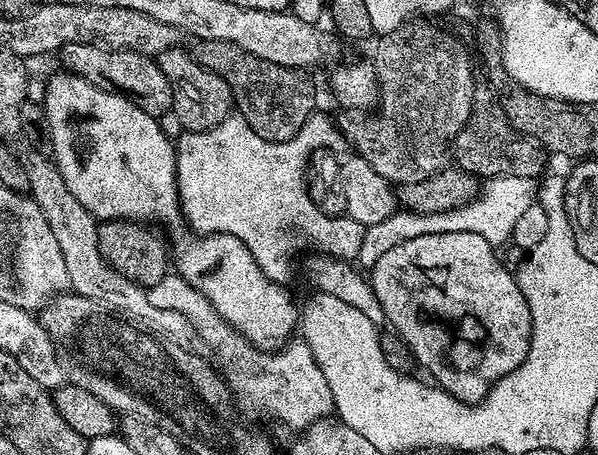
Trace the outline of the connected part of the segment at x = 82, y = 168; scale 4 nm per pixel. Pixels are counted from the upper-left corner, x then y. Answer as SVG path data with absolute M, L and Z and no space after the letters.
M66 69L59 72L47 83L41 102L49 117L51 134L50 154L59 166L69 193L89 209L97 221L105 219L133 219L160 228L172 227L170 238L179 239L173 243L173 267L179 276L193 285L213 305L215 312L233 329L242 333L244 339L259 351L277 351L284 347L296 334L301 311L291 300L291 295L279 283L274 283L272 276L263 271L249 253L247 246L232 235L192 234L184 229L185 220L180 211L178 181L175 176L175 148L173 139L163 132L163 127L156 116L137 109L133 101L121 97L112 91L97 89L89 80Z

